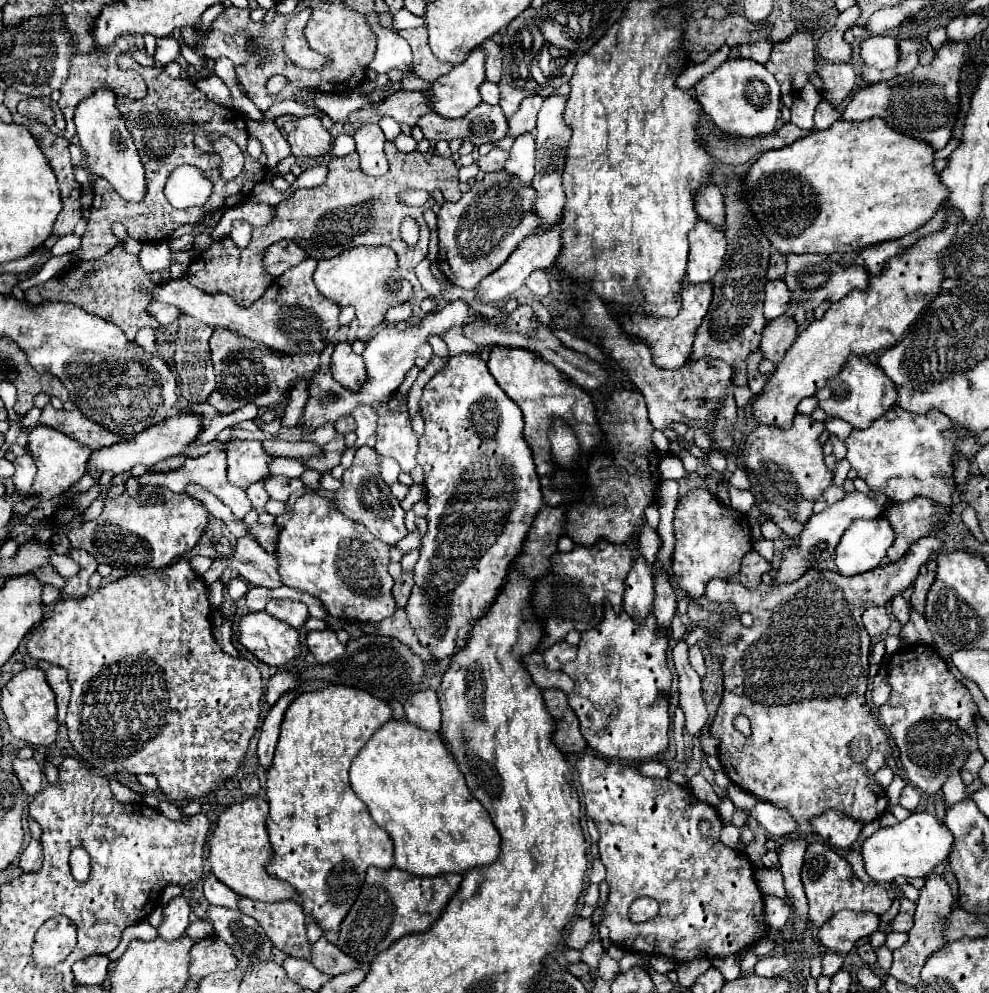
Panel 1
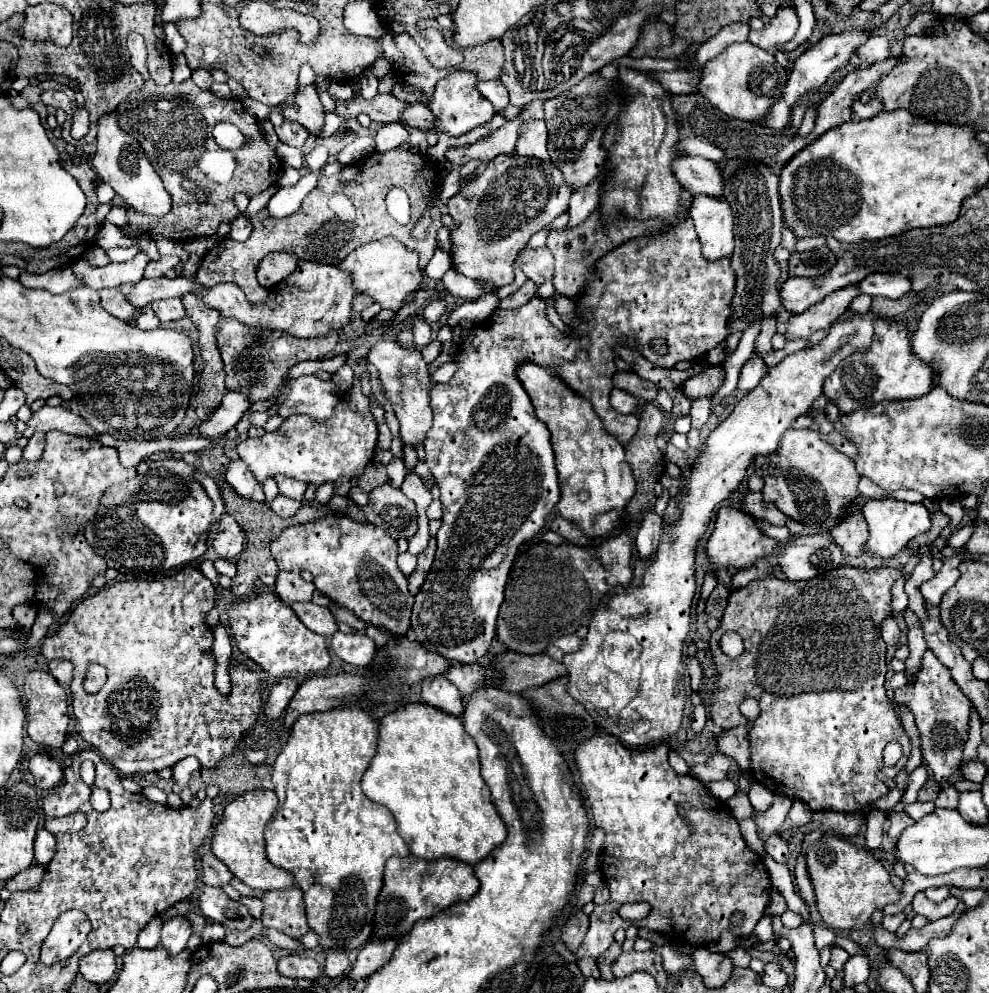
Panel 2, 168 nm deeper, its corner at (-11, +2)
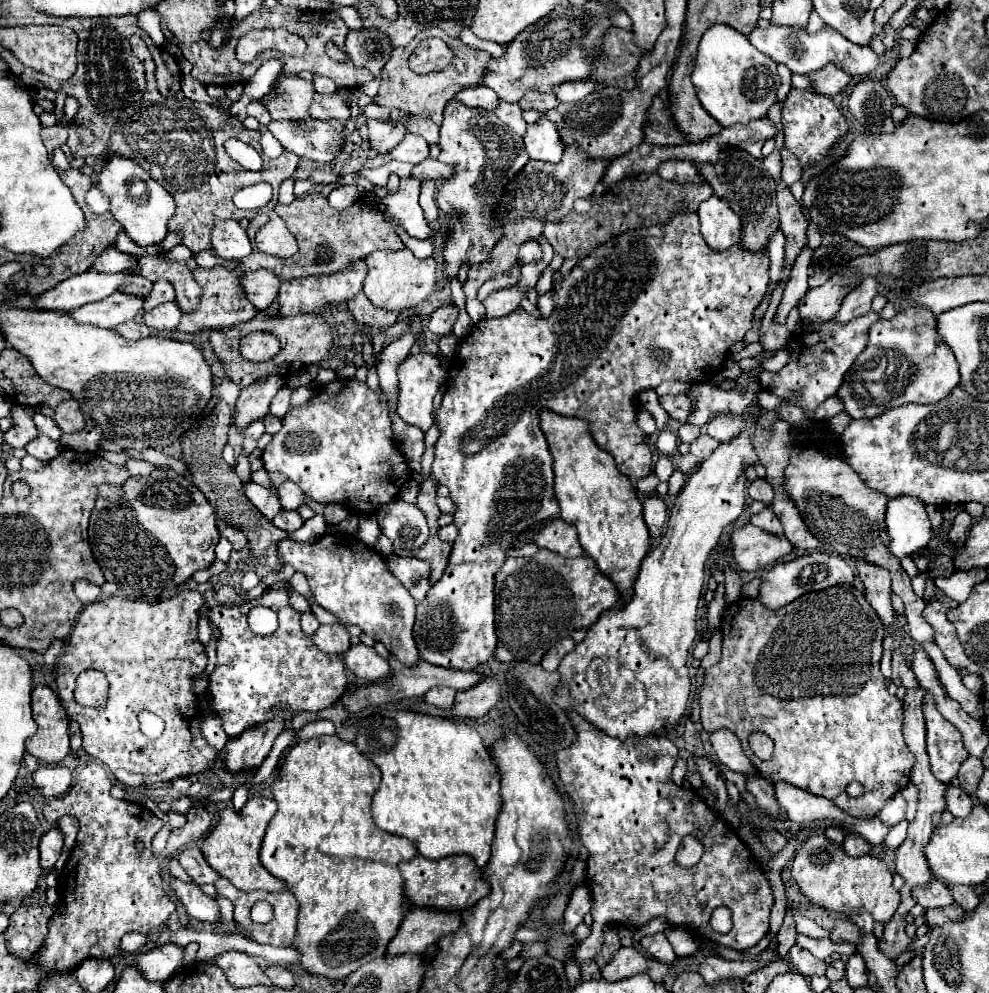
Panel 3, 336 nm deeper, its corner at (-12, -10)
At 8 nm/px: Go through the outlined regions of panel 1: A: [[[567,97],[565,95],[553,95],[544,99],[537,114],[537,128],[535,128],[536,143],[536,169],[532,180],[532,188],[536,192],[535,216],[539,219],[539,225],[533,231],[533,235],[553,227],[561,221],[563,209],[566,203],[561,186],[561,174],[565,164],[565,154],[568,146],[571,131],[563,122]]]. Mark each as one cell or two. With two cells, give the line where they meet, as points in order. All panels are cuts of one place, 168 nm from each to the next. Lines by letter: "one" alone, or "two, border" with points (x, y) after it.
A: one

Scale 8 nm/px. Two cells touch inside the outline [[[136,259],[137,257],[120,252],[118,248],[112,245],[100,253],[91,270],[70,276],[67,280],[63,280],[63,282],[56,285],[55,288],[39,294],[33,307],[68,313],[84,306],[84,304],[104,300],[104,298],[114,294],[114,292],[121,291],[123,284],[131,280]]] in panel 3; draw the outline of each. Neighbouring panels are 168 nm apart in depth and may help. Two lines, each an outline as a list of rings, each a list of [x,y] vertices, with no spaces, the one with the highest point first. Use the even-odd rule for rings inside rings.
[[[112,245],[100,253],[91,270],[104,273],[133,273],[136,259],[137,257],[120,252],[118,248]]]
[[[87,270],[70,276],[55,288],[39,294],[33,307],[68,313],[121,291],[123,284],[132,277],[133,273],[130,272],[104,273]]]

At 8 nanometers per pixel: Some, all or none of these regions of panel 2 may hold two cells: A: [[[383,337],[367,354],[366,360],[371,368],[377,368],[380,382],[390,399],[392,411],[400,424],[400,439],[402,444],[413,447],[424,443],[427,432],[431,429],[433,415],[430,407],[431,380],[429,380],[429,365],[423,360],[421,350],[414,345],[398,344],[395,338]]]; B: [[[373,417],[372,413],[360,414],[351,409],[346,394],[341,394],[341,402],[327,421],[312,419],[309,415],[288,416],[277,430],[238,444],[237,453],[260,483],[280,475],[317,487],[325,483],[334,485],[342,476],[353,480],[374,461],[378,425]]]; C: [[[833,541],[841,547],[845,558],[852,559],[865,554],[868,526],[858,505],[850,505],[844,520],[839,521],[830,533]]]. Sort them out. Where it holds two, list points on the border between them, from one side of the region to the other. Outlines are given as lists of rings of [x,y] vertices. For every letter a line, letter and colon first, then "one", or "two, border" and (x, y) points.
A: one
B: one
C: one

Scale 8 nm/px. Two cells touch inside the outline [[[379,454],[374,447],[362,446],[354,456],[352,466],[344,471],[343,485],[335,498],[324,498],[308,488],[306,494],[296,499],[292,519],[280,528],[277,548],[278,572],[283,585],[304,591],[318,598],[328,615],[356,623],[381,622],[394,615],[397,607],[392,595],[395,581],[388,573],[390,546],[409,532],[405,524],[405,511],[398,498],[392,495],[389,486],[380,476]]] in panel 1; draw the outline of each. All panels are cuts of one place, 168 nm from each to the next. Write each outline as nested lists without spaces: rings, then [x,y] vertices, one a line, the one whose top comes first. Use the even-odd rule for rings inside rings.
[[[367,445],[358,448],[352,466],[343,473],[344,475],[341,478],[343,485],[335,493],[333,502],[336,509],[340,510],[345,517],[360,522],[360,525],[368,527],[368,531],[372,532],[381,542],[394,546],[398,540],[404,538],[409,532],[404,525],[405,511],[401,507],[400,501],[392,495],[389,486],[380,476],[378,456],[379,454],[374,447],[368,448]]]
[[[308,488],[306,494],[298,497],[293,507],[292,519],[280,528],[277,548],[278,572],[283,585],[304,591],[318,598],[328,615],[356,623],[381,622],[394,615],[397,607],[392,595],[395,581],[388,573],[390,546],[381,542],[368,527],[352,521],[336,509],[332,499],[324,498]]]

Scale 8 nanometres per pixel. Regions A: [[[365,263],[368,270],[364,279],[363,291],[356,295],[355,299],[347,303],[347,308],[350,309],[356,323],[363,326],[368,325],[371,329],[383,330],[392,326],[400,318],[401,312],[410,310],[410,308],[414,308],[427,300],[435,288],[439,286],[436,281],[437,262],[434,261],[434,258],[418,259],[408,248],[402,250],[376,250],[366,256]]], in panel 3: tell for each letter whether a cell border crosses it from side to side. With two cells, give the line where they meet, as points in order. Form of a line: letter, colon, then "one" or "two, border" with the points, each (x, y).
A: two, border (363, 290), (363, 293), (377, 307), (399, 313)

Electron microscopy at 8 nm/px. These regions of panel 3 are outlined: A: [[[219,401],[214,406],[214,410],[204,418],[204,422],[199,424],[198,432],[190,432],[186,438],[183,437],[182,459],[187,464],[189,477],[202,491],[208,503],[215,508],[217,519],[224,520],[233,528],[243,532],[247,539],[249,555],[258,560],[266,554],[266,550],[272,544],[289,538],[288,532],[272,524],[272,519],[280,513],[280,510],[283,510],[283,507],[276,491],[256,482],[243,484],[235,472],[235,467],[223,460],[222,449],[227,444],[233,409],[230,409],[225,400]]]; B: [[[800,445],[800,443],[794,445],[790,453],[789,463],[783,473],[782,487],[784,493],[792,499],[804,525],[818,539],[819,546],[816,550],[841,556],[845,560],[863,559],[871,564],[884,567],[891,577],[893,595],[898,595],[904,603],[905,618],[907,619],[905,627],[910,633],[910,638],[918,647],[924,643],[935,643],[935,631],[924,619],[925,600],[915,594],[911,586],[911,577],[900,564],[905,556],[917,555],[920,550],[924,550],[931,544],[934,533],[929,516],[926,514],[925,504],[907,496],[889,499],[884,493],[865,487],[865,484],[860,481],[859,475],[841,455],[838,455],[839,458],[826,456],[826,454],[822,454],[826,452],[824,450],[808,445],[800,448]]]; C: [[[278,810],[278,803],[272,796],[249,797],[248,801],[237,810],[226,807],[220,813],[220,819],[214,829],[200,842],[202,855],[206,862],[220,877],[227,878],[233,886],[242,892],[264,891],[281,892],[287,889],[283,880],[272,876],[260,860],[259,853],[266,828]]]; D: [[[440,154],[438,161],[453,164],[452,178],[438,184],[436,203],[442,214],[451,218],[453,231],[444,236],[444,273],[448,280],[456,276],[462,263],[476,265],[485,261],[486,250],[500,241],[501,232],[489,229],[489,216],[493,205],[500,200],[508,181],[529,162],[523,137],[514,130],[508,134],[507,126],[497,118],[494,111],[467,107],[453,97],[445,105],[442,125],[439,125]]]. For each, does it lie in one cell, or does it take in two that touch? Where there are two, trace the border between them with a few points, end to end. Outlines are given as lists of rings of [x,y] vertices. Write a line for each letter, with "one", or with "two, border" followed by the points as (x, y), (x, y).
A: two, border (243, 484), (243, 493), (271, 521)
B: two, border (888, 498), (884, 508), (884, 532), (888, 539), (888, 549), (900, 560)
C: one
D: one

